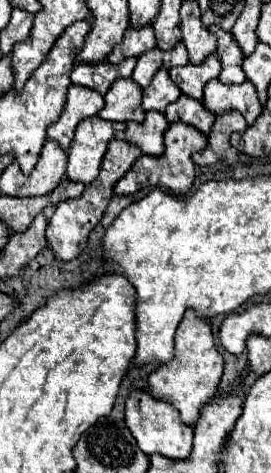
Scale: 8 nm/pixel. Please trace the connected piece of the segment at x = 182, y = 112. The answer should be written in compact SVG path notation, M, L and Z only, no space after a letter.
M180 95L178 101L174 101L166 107L166 119L168 119L168 123L174 123L174 121L190 123L196 129L200 129L204 135L208 135L210 127L214 125L216 115L210 113L208 109L204 109L202 101L194 101L194 97Z

